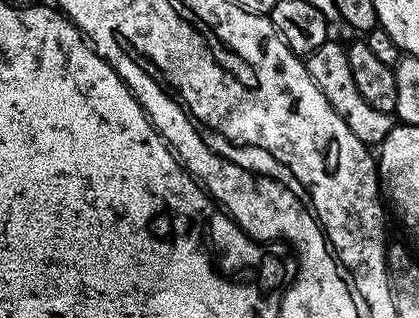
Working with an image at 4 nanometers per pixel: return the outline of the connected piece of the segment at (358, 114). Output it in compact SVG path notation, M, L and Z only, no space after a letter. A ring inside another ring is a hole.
M330 39L319 47L319 49L306 56L305 64L308 75L312 78L319 89L327 97L328 103L344 123L353 136L358 137L368 147L377 147L386 139L387 133L395 125L393 115L380 113L379 109L374 109L368 105L367 101L360 96L359 89L355 86L354 77L351 74L350 66L347 62L347 49L344 44L339 44L335 39Z

